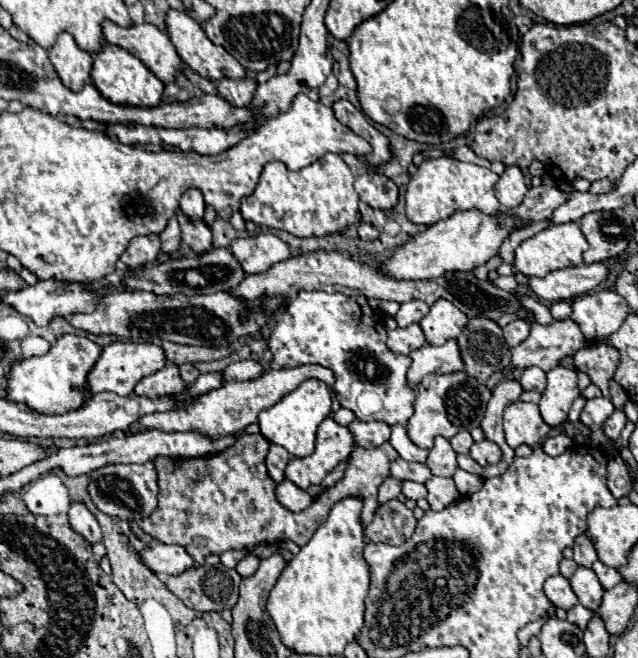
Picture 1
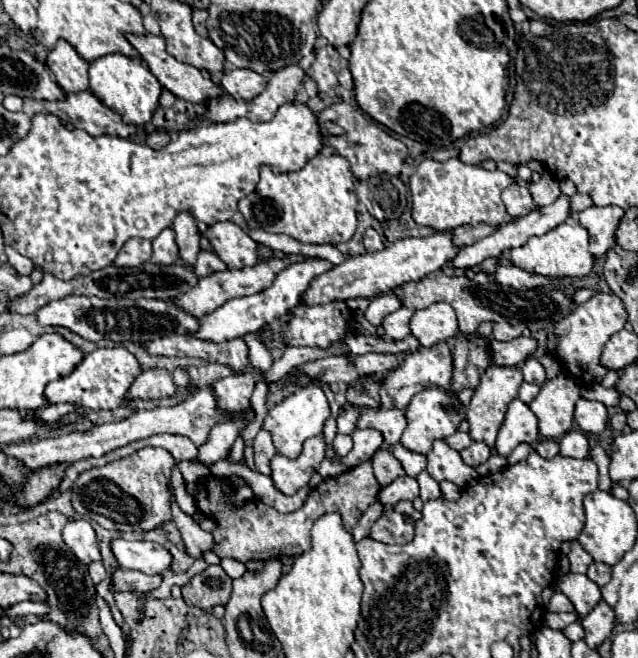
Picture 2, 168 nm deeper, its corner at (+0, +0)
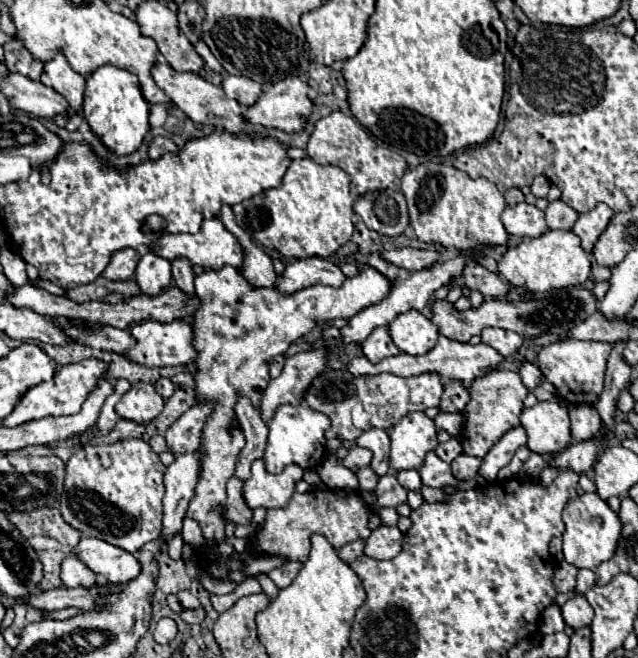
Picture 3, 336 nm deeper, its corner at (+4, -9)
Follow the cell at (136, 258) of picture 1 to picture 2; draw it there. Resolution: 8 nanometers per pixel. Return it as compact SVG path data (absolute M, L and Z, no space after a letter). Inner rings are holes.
M132 238L128 240L122 250L118 252L116 260L114 260L114 266L126 266L126 268L134 268L134 266L140 266L144 262L148 262L152 256L152 244L150 240L144 240L144 238Z

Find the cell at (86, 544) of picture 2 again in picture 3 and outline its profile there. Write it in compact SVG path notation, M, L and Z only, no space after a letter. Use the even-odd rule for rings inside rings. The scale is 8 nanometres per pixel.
M70 553L62 561L62 581L66 587L92 585L96 581L96 573L92 573L92 569L88 569L88 565L84 565L84 561L76 557L76 553Z

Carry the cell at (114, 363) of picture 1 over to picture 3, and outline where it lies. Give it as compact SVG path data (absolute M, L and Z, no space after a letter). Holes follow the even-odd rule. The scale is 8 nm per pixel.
M84 359L80 363L64 365L54 375L54 379L28 389L28 393L20 399L16 409L6 419L2 419L2 423L8 425L8 427L16 427L16 425L22 425L26 421L42 419L42 417L48 417L48 415L72 415L72 413L78 413L80 405L84 403L84 397L88 397L88 393L92 393L92 389L96 389L96 385L102 379L106 379L106 373L108 373L108 363L104 363L100 359Z

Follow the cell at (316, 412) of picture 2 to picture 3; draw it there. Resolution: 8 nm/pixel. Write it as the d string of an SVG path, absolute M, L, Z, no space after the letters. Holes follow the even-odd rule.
M298 403L298 405L280 405L272 421L268 421L268 447L264 453L266 469L270 473L282 473L288 465L298 463L304 469L314 469L322 463L326 455L326 437L324 433L328 431L328 417L324 413L316 413L316 409L308 409L308 405Z

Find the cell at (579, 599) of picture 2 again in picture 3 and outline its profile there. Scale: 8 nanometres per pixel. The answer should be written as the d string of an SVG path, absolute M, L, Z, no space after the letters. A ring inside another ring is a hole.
M574 595L572 599L568 599L562 607L562 617L566 621L566 625L570 625L572 629L580 629L592 623L594 617L594 609L588 605L584 595Z

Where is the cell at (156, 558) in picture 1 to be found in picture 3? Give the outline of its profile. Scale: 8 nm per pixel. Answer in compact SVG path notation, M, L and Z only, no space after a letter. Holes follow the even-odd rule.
M84 537L78 543L78 547L74 549L74 553L86 565L90 565L90 569L94 569L98 575L108 579L110 583L124 585L124 583L136 579L142 569L138 559L132 553L128 553L116 545L110 545L102 539Z

